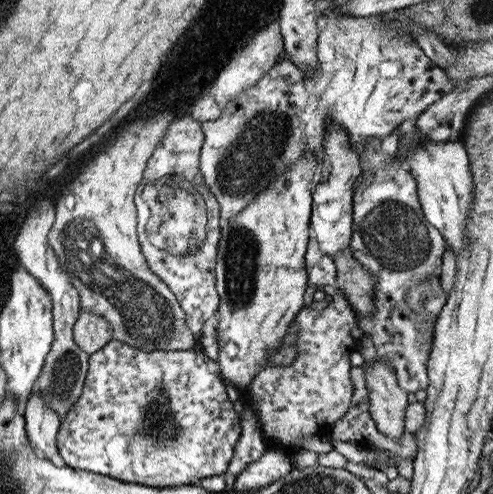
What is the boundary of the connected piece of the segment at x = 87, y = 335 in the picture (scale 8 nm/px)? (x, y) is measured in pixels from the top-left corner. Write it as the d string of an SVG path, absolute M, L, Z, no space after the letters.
M83 307L82 312L73 328L74 343L91 355L102 350L113 339L113 326L98 314L90 315Z

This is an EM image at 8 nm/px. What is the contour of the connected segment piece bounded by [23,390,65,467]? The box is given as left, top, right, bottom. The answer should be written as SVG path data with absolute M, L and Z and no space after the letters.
M33 390L23 405L26 434L38 458L61 467L65 462L57 451L55 441L61 419L52 408L44 404L44 397Z

